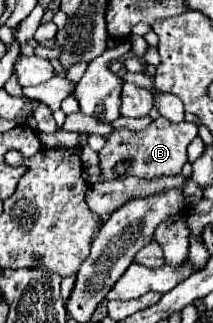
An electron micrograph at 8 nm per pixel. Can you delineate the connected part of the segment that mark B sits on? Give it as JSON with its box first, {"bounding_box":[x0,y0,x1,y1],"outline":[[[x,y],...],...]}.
{"bounding_box":[99,117,197,179],"outline":[[[165,117],[155,119],[147,129],[143,131],[129,131],[129,129],[115,129],[107,137],[107,145],[99,151],[99,161],[101,161],[101,171],[105,179],[115,179],[113,165],[117,161],[129,159],[131,167],[127,175],[137,175],[137,177],[159,177],[159,175],[175,175],[181,173],[183,165],[187,163],[187,145],[197,137],[197,123],[171,123]]]}

